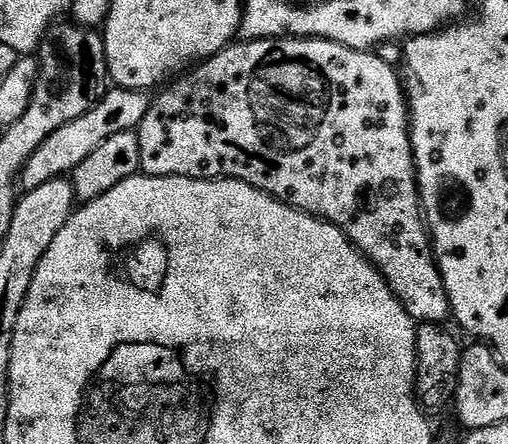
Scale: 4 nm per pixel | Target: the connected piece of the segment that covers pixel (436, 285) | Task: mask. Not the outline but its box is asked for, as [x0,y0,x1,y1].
[138,39,451,324]

